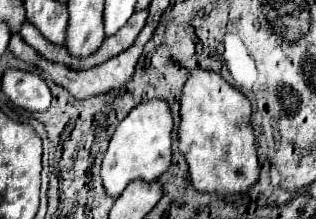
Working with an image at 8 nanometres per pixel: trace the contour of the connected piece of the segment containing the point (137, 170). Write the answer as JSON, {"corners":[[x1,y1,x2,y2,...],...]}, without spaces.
{"corners":[[149,99,129,111,129,115,117,125,101,165,101,179,111,197,119,197,119,193,123,193,123,189,135,179,155,181,169,169,171,131,171,107,163,99]]}

